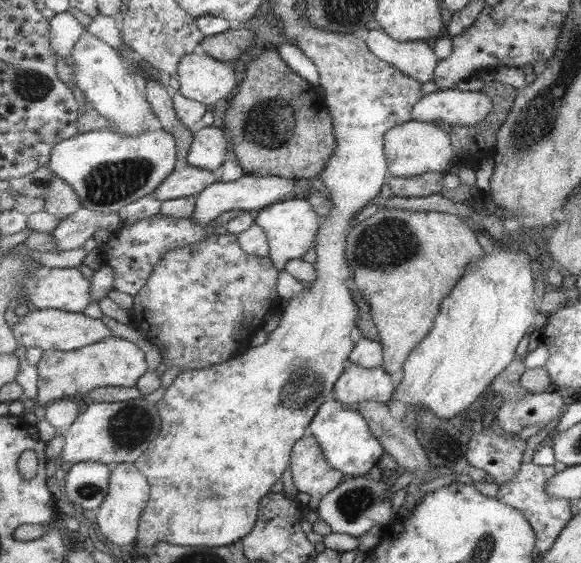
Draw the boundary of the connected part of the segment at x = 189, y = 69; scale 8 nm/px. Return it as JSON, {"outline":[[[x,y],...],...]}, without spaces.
{"outline":[[[207,54],[184,56],[177,72],[179,92],[207,106],[214,106],[217,100],[231,94],[231,90],[237,86],[235,72]]]}

